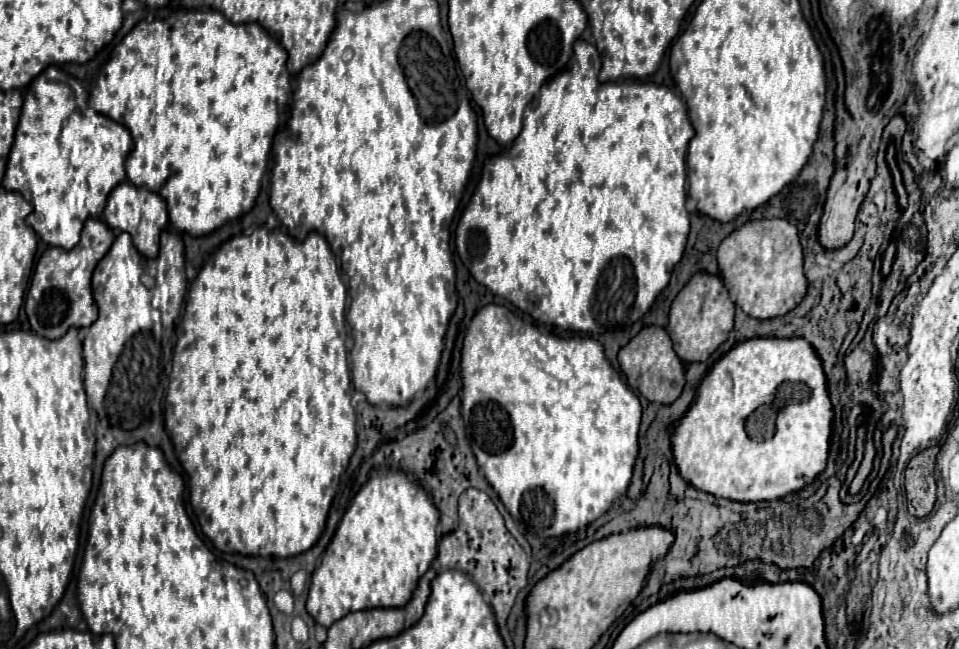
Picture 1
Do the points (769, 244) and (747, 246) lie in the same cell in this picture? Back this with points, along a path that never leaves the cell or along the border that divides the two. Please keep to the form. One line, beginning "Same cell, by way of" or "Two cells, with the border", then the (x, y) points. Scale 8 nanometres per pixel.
Same cell, by way of (765, 234)

